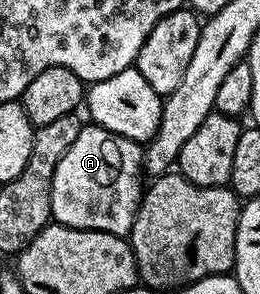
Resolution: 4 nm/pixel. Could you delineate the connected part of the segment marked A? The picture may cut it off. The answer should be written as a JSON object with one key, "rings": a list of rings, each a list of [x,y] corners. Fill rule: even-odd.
{"rings":[[[94,122],[88,123],[81,134],[77,134],[77,142],[65,150],[65,158],[57,162],[51,187],[52,221],[77,230],[97,230],[126,237],[145,191],[144,185],[139,185],[143,154],[144,149],[136,141],[113,134]]]}

